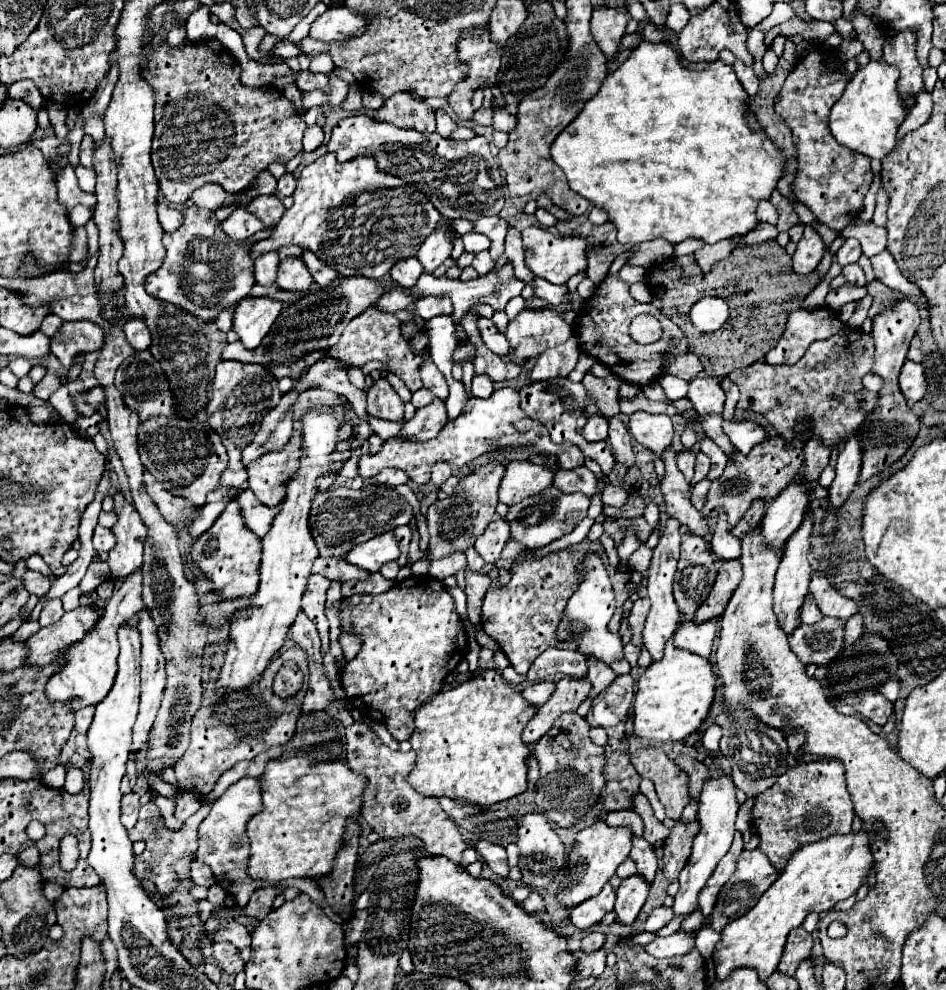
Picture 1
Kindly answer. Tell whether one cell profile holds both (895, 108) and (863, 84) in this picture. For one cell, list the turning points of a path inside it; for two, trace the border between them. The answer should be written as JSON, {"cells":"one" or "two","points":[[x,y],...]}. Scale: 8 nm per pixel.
{"cells":"one","points":[[877,98]]}

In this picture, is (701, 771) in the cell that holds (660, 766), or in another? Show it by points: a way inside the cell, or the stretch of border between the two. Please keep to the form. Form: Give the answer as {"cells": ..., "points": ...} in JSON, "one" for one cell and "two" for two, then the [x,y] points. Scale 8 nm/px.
{"cells":"two","points":[[673,760],[676,763],[676,766],[679,766],[684,772],[686,772],[686,774],[688,774],[690,778],[689,789],[691,799]]}

